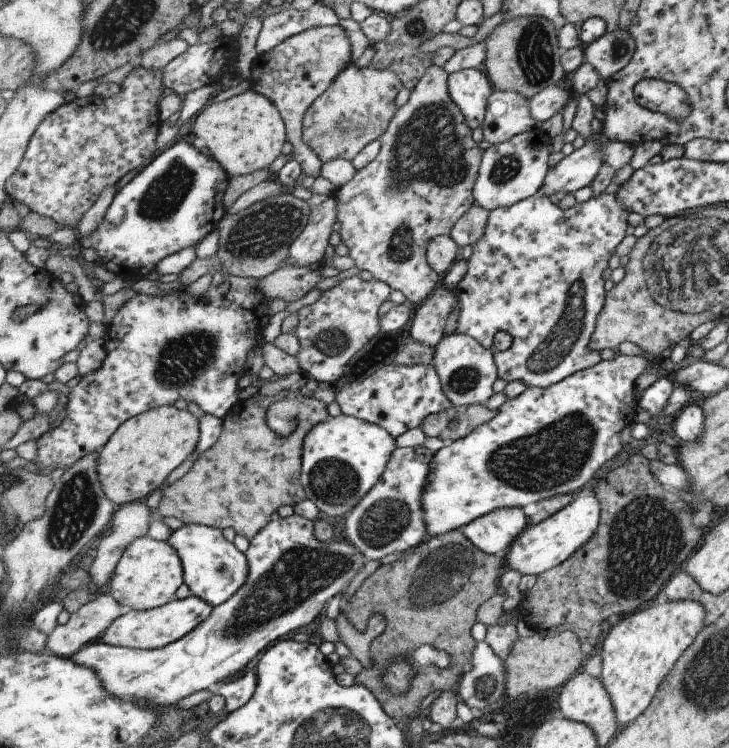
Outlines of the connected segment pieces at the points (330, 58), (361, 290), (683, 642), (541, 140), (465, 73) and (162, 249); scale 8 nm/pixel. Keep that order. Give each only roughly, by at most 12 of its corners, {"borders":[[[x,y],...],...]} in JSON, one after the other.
{"borders":[[[339,24],[258,55],[251,89],[277,105],[293,158],[320,176],[306,112],[351,62]],[[356,276],[301,308],[302,374],[325,387],[381,332],[391,285]],[[699,601],[612,625],[601,678],[622,728],[654,702],[701,630]],[[534,130],[491,146],[474,186],[488,211],[540,192],[551,138]],[[485,72],[450,74],[449,92],[472,128],[482,127],[495,88]],[[186,138],[114,195],[80,250],[129,280],[199,246],[231,178]]]}

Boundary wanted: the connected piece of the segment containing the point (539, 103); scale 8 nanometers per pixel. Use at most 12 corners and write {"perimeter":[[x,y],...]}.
{"perimeter":[[569,84],[550,86],[530,98],[543,122],[562,112],[575,96]]}

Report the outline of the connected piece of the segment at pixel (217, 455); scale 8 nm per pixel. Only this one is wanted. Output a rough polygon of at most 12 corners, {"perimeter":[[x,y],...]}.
{"perimeter":[[256,392],[163,490],[161,517],[252,539],[308,498],[302,452],[330,416],[298,396],[280,437]]}

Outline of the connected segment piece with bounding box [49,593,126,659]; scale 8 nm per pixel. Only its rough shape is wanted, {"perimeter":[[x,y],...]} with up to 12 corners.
{"perimeter":[[95,594],[49,636],[49,653],[71,659],[126,610]]}

